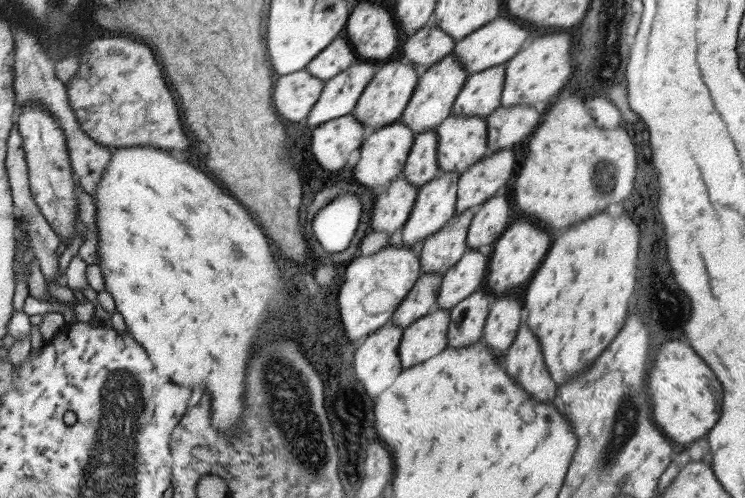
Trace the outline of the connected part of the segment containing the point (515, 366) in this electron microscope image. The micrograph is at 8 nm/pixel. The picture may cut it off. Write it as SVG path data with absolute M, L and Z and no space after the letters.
M523 321L513 342L505 350L503 360L505 372L513 376L531 396L552 404L557 386L545 368L537 337L531 334L531 330Z

